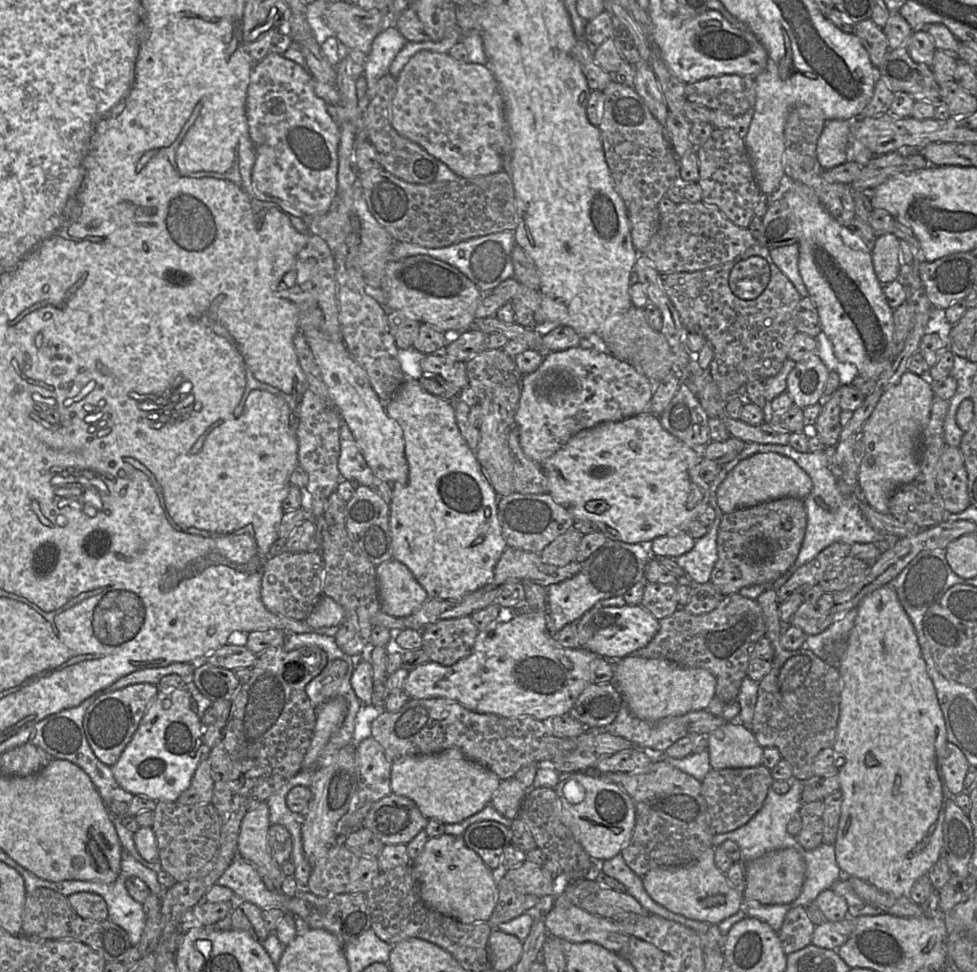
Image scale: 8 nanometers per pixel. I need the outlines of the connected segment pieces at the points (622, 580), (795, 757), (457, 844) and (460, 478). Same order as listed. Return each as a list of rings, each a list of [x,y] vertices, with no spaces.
[[[607,539],[597,551],[592,553],[583,563],[581,570],[573,577],[547,587],[547,629],[555,635],[567,624],[579,620],[595,604],[602,600],[623,596],[634,584],[644,581],[644,568],[647,562],[654,558],[647,545],[629,544],[618,540]]]
[[[765,590],[758,596],[756,602],[763,612],[765,636],[771,644],[773,660],[769,672],[757,682],[757,700],[749,729],[762,748],[775,747],[779,750],[781,757],[791,767],[792,778],[806,781],[814,776],[812,764],[815,756],[822,749],[833,747],[836,739],[841,694],[840,673],[837,667],[828,665],[805,646],[794,651],[781,646],[780,636],[784,624],[779,618],[775,590]]]
[[[444,833],[429,838],[423,851],[411,861],[411,866],[419,885],[420,897],[428,908],[466,924],[489,921],[497,902],[497,877],[500,872],[492,871],[475,851],[466,846],[462,836]]]
[[[405,380],[396,394],[385,404],[387,414],[401,427],[405,442],[405,457],[409,467],[408,481],[405,484],[394,483],[392,485],[392,499],[389,504],[389,525],[391,532],[392,558],[400,561],[412,572],[419,584],[427,592],[429,599],[460,600],[465,595],[474,592],[489,584],[494,577],[494,568],[501,555],[508,547],[502,535],[501,525],[497,514],[497,502],[499,496],[493,489],[488,477],[484,474],[477,458],[461,435],[456,423],[455,409],[452,401],[444,400],[427,392],[419,380]]]

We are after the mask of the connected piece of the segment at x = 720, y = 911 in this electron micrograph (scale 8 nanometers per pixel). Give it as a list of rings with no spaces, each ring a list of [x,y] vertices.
[[[714,847],[708,848],[697,860],[674,867],[657,867],[643,877],[643,886],[651,899],[674,914],[718,925],[743,907],[740,888],[733,887],[714,863]]]

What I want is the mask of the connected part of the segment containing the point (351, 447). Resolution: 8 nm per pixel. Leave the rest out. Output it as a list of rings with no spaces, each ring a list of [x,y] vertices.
[[[344,421],[340,426],[339,443],[338,469],[342,479],[349,480],[356,485],[372,487],[375,475],[359,451],[356,440]]]

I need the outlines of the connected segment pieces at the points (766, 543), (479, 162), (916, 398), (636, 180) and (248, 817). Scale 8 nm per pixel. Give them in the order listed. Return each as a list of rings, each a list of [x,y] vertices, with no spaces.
[[[783,497],[722,515],[717,533],[717,561],[710,582],[724,596],[743,587],[774,582],[795,562],[807,525],[804,500]]]
[[[421,50],[414,54],[396,78],[390,121],[405,138],[417,143],[459,177],[493,174],[503,169],[502,137],[507,133],[504,104],[497,81],[488,65],[459,62],[449,54]]]
[[[907,370],[880,398],[863,429],[864,455],[858,483],[866,501],[877,511],[889,513],[889,499],[896,488],[913,481],[920,471],[917,443],[929,421],[934,397],[927,376]]]
[[[611,80],[606,88],[602,91],[604,95],[604,103],[603,103],[603,114],[600,123],[598,124],[598,128],[601,134],[601,141],[604,150],[605,161],[608,165],[615,189],[619,196],[622,198],[627,212],[630,213],[638,213],[643,208],[657,208],[659,201],[662,197],[666,196],[665,193],[667,189],[673,183],[679,183],[679,163],[678,158],[675,155],[672,146],[667,137],[666,129],[657,121],[657,119],[653,116],[649,108],[644,103],[643,99],[637,94],[637,92],[633,89],[633,87],[625,86],[621,83],[618,83],[614,80]]]
[[[261,802],[246,813],[239,833],[238,854],[256,868],[261,878],[268,875],[282,884],[286,876],[273,860],[268,846],[269,815],[267,802]]]

